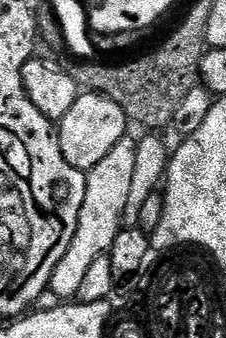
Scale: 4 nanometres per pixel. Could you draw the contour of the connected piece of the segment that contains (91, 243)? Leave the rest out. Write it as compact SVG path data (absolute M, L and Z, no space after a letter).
M127 138L116 142L108 154L95 168L86 173L86 189L84 190L84 206L80 206L80 222L76 226L76 234L72 238L72 246L68 246L68 254L60 258L60 266L52 270L49 291L55 292L62 302L70 302L77 297L80 285L87 270L92 267L96 258L107 255L116 242L116 234L124 226L128 193L132 187L132 177L136 163L136 146L138 140Z

